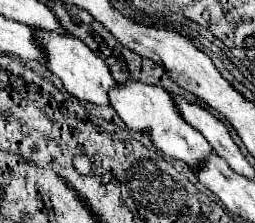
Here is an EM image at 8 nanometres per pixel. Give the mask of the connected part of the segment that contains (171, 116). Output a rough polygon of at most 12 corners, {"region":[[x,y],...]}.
{"region":[[127,79],[109,103],[131,131],[191,167],[211,145],[163,87]]}

